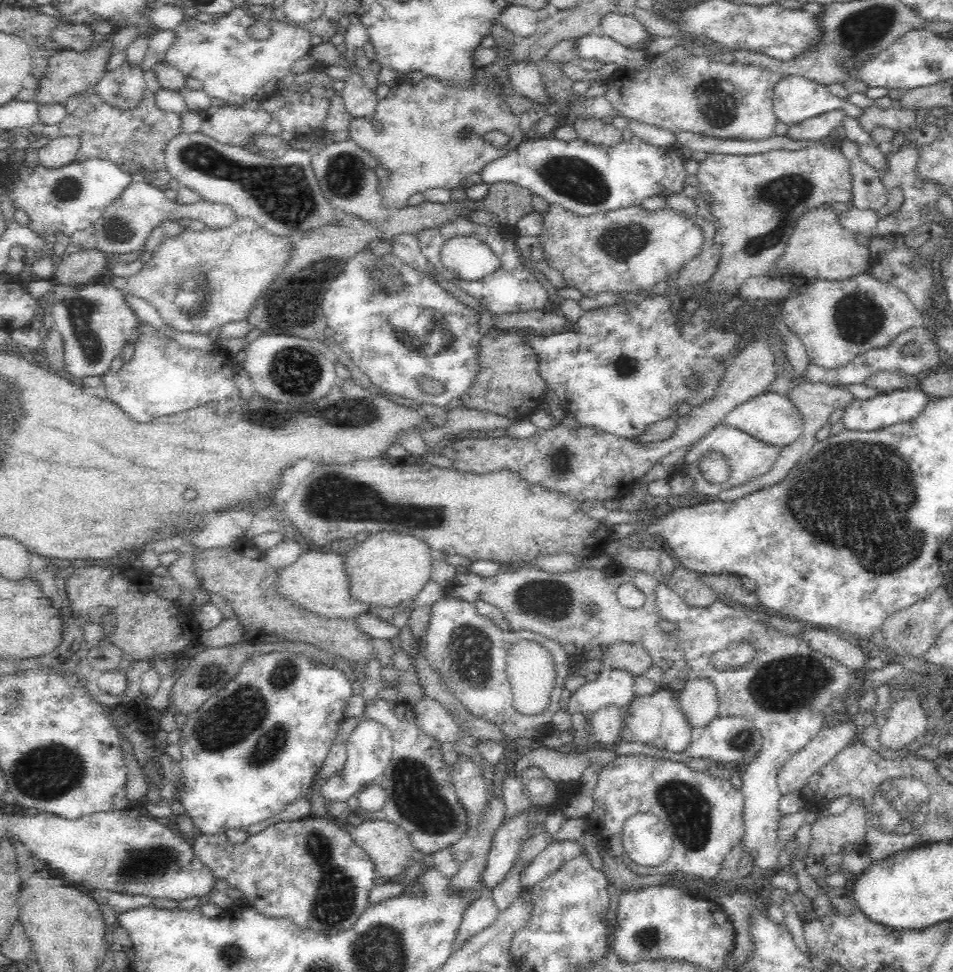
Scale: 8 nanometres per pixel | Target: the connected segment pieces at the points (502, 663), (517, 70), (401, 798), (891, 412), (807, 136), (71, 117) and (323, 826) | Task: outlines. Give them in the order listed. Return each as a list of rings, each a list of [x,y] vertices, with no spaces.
[[[444,597],[438,599],[431,606],[431,617],[428,626],[423,634],[423,639],[418,643],[420,644],[419,652],[423,652],[423,657],[428,666],[438,673],[438,676],[452,693],[452,696],[464,705],[464,710],[474,714],[474,716],[483,718],[490,724],[495,724],[506,739],[518,737],[543,739],[548,732],[549,722],[552,720],[553,714],[562,708],[559,705],[560,696],[562,696],[562,692],[566,688],[567,679],[576,673],[575,664],[577,660],[570,657],[567,650],[564,649],[563,666],[558,667],[559,671],[548,708],[537,715],[521,714],[513,707],[513,695],[511,694],[511,686],[508,680],[507,662],[505,661],[506,649],[515,640],[534,639],[536,636],[538,636],[538,633],[530,630],[505,632],[502,628],[496,626],[492,619],[480,615],[476,611],[475,605],[471,602],[464,601],[462,598]]]
[[[514,62],[508,68],[508,76],[516,93],[520,93],[536,105],[547,106],[550,103],[550,95],[543,84],[536,62]]]
[[[380,696],[365,703],[362,714],[355,717],[344,717],[338,723],[338,730],[334,737],[329,754],[319,772],[315,776],[311,791],[306,796],[308,801],[313,798],[315,792],[320,791],[322,782],[332,775],[339,774],[347,760],[345,752],[346,735],[355,725],[362,720],[372,719],[384,724],[390,729],[393,736],[393,754],[391,762],[384,773],[370,785],[382,786],[387,793],[384,806],[378,810],[367,811],[359,806],[357,797],[347,801],[347,806],[352,814],[363,820],[386,820],[402,828],[411,839],[416,849],[417,857],[429,859],[434,852],[452,846],[460,838],[469,835],[473,828],[471,816],[468,809],[458,799],[455,787],[452,783],[452,767],[446,764],[443,758],[445,747],[434,737],[426,734],[416,722],[413,709],[406,702],[389,701]]]
[[[916,386],[894,389],[888,392],[876,392],[867,397],[853,396],[843,407],[842,426],[846,430],[868,432],[881,429],[884,426],[898,424],[898,422],[908,422],[924,410],[929,399],[930,396]]]
[[[832,110],[820,116],[789,124],[785,135],[790,140],[818,140],[842,125],[844,118],[846,118],[846,113],[842,110]]]
[[[94,87],[84,92],[70,95],[64,104],[66,116],[54,125],[34,121],[25,132],[38,138],[60,138],[72,136],[79,140],[76,161],[100,158],[120,165],[128,174],[146,174],[163,168],[163,146],[165,142],[181,130],[179,114],[160,110],[155,103],[155,96],[150,90],[142,92],[141,99],[135,107],[122,109],[106,101],[95,92]]]
[[[313,816],[301,820],[278,820],[268,828],[249,835],[244,842],[232,844],[225,833],[200,834],[192,848],[196,858],[211,868],[216,878],[236,888],[245,896],[248,906],[272,918],[286,918],[295,925],[330,934],[350,930],[369,908],[369,897],[379,883],[374,861],[353,840],[349,830],[333,816]]]

